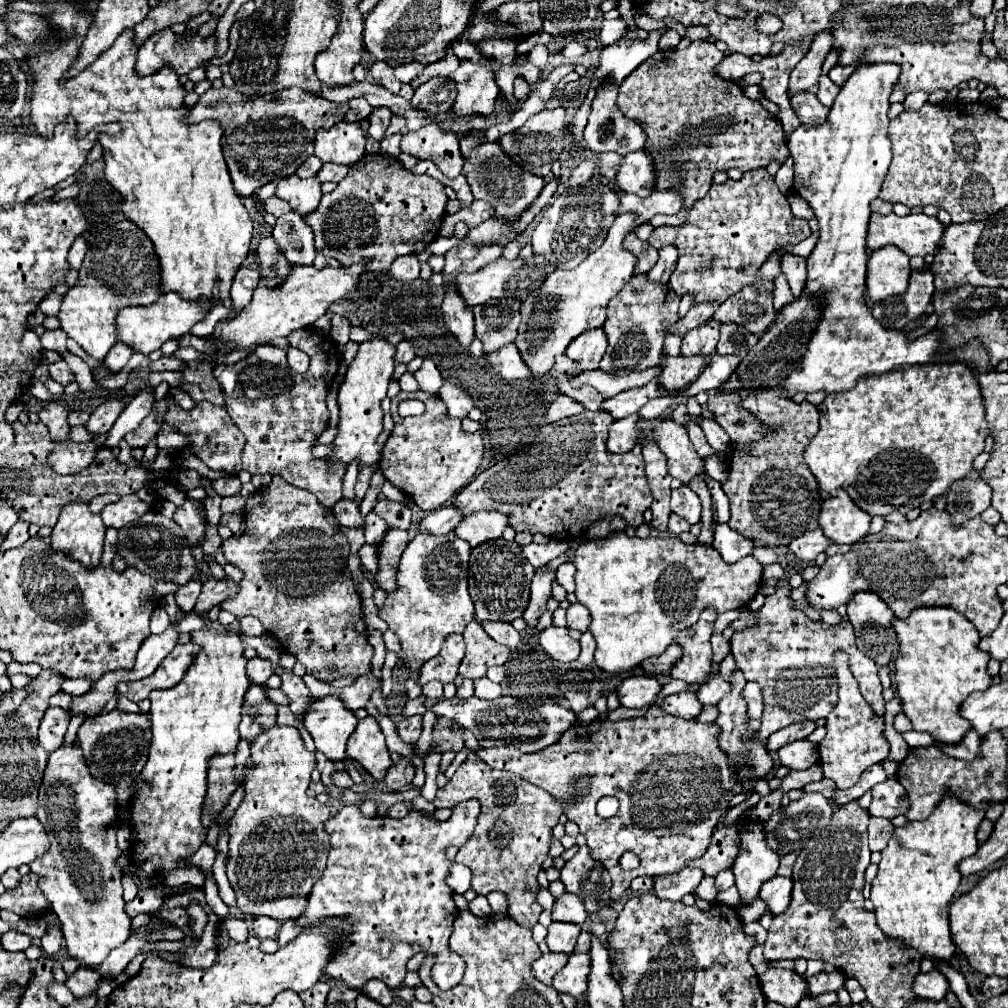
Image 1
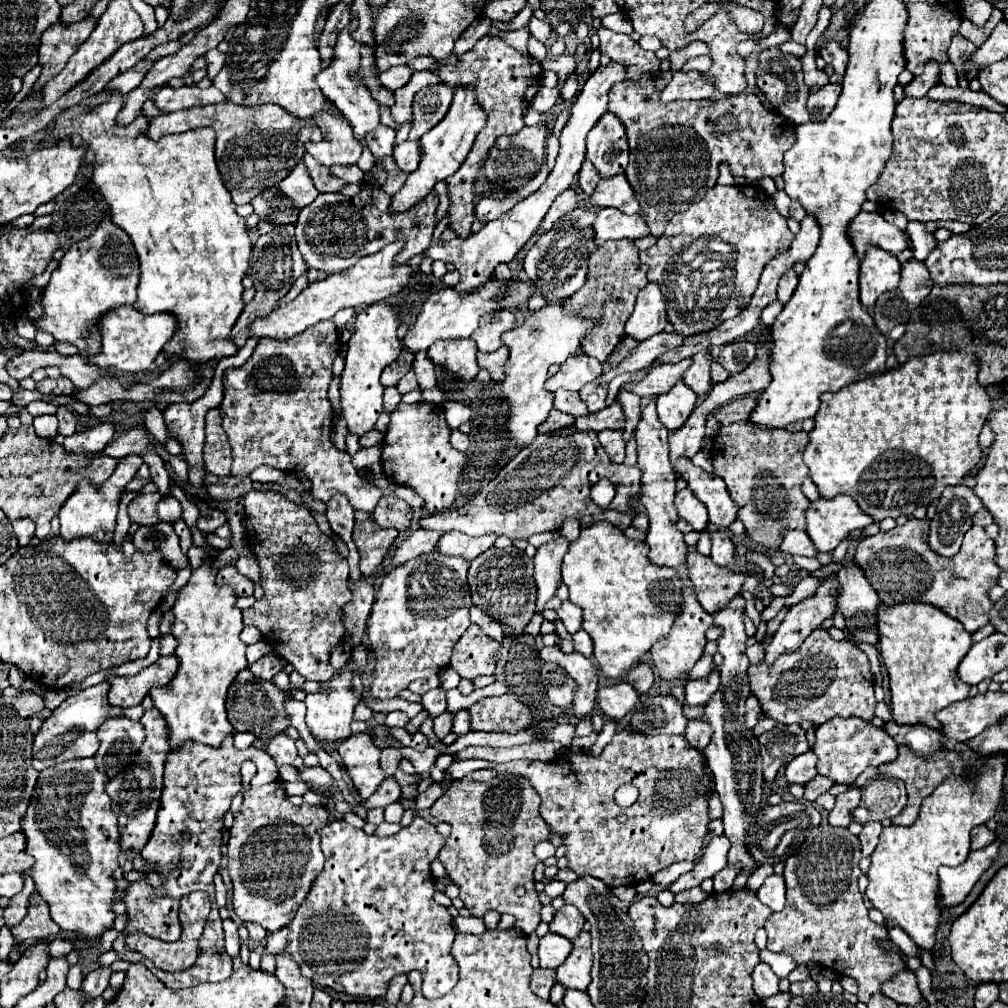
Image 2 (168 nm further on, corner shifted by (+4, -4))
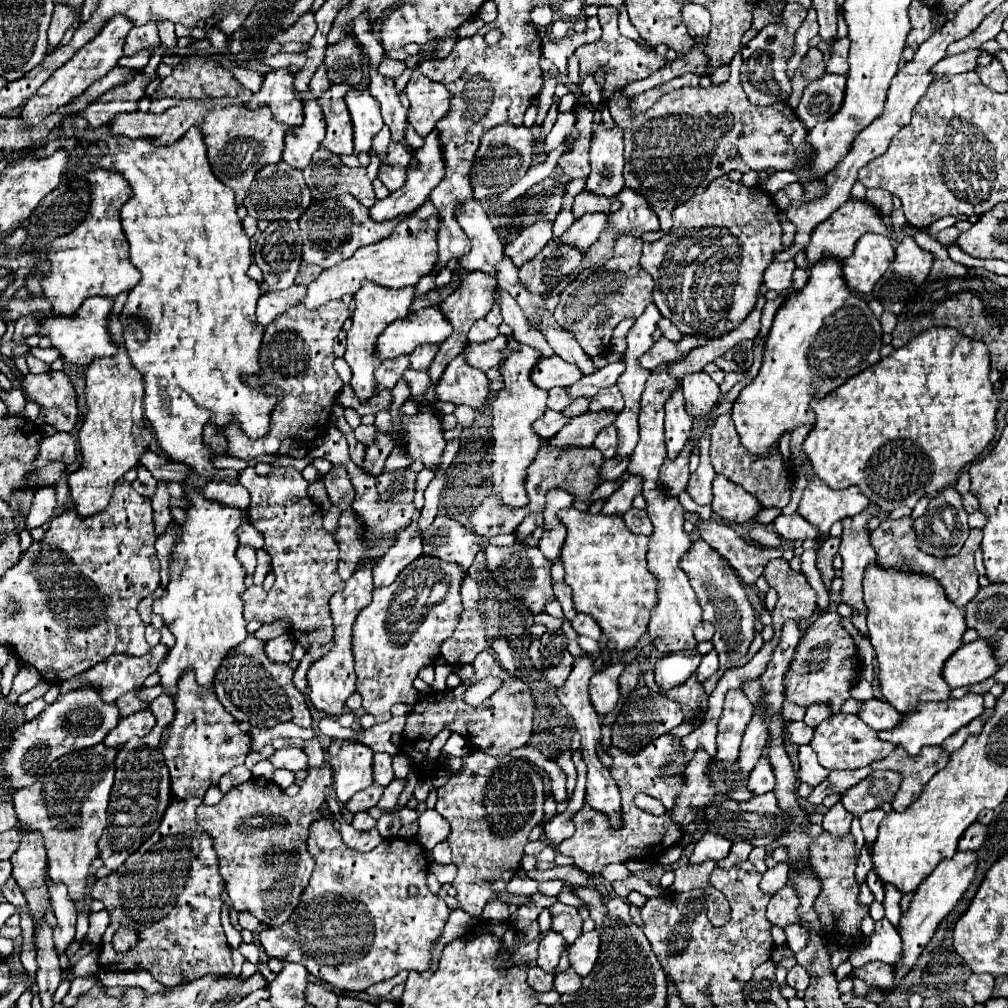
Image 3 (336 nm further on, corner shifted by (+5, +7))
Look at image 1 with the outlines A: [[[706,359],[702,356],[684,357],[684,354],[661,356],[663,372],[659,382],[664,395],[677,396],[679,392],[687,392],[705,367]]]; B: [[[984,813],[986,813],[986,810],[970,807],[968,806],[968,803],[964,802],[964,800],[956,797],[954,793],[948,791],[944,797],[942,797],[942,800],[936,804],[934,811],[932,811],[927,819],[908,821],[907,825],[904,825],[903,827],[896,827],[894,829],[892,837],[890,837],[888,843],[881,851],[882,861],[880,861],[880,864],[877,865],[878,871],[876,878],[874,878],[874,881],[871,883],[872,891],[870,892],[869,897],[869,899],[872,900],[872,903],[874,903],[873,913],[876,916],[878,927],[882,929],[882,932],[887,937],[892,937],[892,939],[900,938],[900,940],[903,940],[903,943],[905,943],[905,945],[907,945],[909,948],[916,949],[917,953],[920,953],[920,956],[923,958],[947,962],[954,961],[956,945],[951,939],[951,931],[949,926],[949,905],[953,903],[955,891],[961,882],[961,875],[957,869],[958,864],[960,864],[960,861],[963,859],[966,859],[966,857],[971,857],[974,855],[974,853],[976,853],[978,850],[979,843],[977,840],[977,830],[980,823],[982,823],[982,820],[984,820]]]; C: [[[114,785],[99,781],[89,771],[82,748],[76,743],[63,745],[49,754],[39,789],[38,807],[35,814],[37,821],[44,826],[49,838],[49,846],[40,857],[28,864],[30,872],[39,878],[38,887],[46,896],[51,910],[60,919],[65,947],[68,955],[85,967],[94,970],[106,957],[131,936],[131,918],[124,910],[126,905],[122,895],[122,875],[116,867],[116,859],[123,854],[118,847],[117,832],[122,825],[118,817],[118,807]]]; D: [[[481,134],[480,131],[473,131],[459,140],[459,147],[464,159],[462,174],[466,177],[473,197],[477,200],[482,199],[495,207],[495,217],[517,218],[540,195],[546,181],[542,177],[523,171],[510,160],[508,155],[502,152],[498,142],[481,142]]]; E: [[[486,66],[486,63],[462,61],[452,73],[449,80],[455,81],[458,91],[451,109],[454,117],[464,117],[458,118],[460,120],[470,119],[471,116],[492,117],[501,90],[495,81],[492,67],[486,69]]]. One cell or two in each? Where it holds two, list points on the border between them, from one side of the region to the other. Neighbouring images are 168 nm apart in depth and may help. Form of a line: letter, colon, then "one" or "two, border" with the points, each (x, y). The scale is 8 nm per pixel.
A: one
B: one
C: one
D: one
E: one

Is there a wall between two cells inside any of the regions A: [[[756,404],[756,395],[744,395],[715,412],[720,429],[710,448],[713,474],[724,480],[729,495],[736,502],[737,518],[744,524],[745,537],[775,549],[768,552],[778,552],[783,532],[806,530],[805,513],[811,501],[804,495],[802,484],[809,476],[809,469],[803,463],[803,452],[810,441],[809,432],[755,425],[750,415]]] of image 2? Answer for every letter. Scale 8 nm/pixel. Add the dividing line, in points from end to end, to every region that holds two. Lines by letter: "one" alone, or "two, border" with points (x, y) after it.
A: one

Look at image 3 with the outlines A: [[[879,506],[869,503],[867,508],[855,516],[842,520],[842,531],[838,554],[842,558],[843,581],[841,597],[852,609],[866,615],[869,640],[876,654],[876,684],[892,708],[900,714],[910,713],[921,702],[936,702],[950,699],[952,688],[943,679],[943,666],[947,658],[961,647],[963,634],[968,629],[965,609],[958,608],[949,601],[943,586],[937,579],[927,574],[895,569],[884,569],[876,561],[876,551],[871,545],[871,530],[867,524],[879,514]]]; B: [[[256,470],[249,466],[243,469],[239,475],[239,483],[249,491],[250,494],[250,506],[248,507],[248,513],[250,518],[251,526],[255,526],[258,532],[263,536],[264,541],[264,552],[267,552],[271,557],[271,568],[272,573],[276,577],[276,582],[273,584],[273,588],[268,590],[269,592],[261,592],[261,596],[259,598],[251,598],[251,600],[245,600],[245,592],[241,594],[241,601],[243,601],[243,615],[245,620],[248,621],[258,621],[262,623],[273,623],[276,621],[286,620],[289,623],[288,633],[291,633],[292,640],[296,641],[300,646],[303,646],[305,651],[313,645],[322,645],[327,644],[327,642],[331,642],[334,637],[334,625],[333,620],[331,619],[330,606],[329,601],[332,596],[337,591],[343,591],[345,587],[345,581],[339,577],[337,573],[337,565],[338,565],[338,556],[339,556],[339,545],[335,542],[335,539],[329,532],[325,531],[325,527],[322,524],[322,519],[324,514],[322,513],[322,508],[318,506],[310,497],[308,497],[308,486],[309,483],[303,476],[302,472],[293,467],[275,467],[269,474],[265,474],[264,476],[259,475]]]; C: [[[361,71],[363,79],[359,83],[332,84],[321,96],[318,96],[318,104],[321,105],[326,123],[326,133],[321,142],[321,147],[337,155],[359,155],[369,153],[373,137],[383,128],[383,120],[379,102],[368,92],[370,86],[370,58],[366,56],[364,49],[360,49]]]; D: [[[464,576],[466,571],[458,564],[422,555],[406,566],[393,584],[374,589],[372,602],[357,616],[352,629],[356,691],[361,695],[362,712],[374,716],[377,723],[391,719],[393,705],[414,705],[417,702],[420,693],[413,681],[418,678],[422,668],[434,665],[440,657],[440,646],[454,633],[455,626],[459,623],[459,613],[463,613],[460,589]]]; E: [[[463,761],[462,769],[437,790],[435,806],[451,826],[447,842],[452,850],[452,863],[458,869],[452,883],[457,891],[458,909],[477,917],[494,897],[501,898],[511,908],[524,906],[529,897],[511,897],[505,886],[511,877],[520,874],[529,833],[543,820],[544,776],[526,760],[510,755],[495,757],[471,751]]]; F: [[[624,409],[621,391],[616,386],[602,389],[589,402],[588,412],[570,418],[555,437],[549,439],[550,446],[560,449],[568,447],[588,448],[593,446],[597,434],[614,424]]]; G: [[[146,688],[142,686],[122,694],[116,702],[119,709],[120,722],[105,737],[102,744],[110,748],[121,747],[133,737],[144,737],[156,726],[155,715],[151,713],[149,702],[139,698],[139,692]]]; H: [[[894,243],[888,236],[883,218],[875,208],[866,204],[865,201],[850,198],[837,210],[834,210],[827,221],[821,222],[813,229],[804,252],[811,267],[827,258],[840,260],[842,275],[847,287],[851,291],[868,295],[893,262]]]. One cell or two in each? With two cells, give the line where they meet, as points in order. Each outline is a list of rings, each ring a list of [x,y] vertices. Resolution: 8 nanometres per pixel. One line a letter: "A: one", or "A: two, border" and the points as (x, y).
A: two, border (875, 561), (864, 570), (862, 575), (862, 601), (866, 608), (866, 615)
B: one
C: two, border (367, 91), (351, 90), (344, 97), (352, 123), (354, 152)
D: one
E: one
F: two, border (588, 412), (608, 410), (616, 415)
G: two, border (149, 709), (140, 709), (120, 718)
H: two, border (887, 235), (873, 232), (863, 233), (856, 240), (852, 252), (841, 261)

